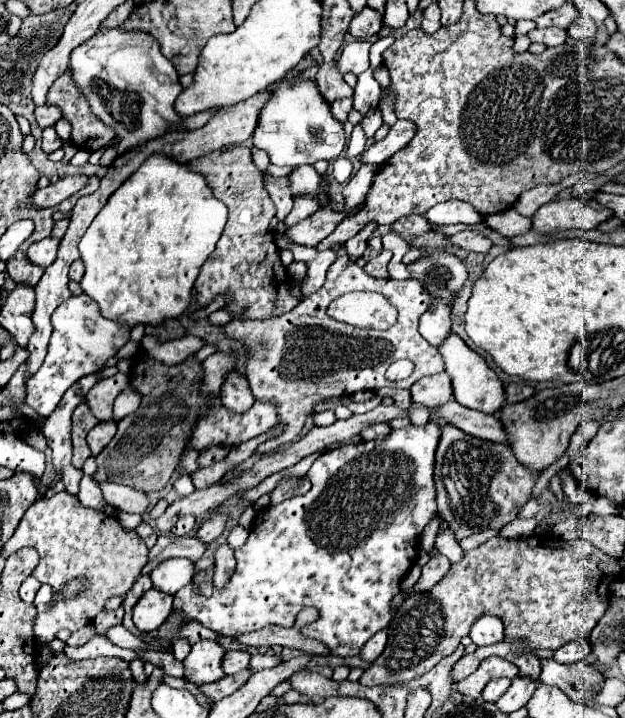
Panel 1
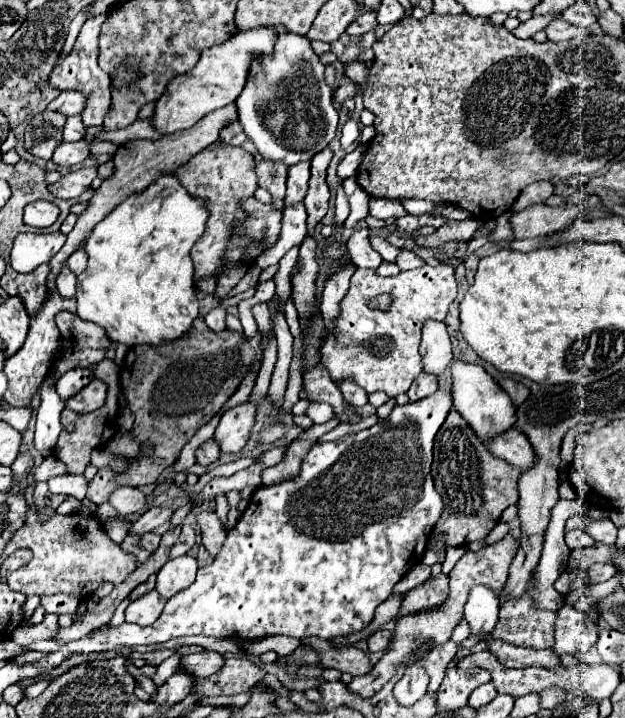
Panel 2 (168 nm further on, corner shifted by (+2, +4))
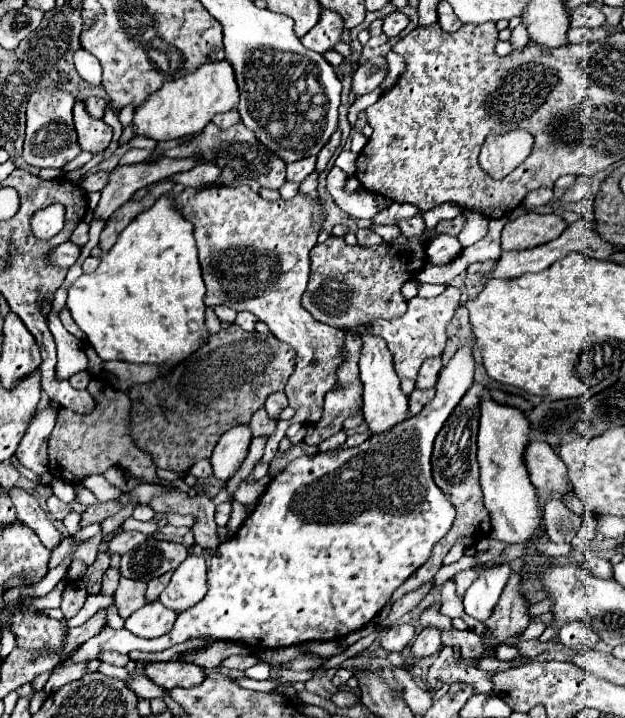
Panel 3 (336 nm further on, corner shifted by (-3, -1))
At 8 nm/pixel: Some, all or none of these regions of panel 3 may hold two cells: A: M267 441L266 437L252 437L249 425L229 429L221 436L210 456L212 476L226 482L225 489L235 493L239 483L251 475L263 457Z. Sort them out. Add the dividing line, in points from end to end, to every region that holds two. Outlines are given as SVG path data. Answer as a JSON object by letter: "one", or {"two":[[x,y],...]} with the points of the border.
{"A":{"two":[[252,437],[240,466],[226,482]]}}

